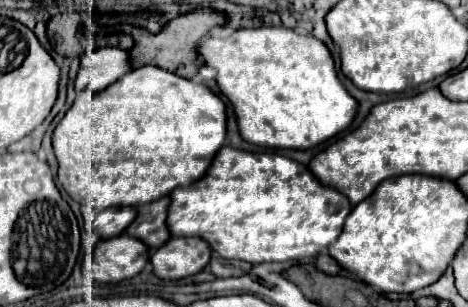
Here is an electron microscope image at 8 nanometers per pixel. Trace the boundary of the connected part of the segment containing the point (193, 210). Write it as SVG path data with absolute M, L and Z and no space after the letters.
M223 146L211 164L207 178L171 192L167 224L175 236L201 236L219 256L254 265L317 256L339 238L349 212L351 204L347 196L321 184L307 166L273 152L249 152Z

